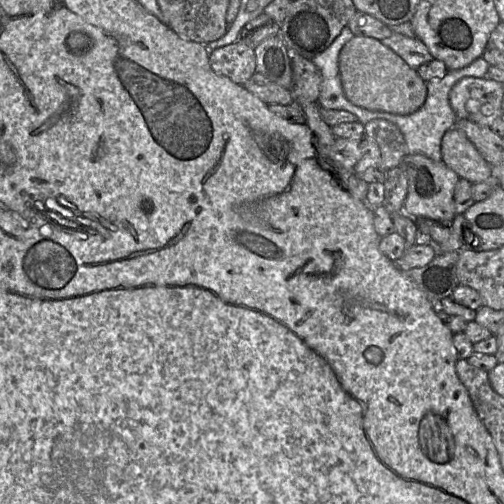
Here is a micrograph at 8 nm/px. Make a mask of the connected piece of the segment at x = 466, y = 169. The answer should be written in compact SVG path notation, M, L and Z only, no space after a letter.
M456 127L449 129L441 142L442 162L460 178L469 182L485 182L491 175L491 165L474 144Z

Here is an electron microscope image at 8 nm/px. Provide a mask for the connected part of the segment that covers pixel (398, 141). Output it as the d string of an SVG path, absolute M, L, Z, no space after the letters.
M372 119L364 125L365 135L379 146L382 156L380 168L388 172L400 165L407 155L404 136L398 126L385 119Z

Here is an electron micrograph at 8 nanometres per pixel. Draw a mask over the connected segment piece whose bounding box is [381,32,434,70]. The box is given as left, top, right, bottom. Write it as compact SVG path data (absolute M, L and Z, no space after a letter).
M393 32L390 37L381 42L392 49L414 70L434 59L425 44L417 37L407 37Z

